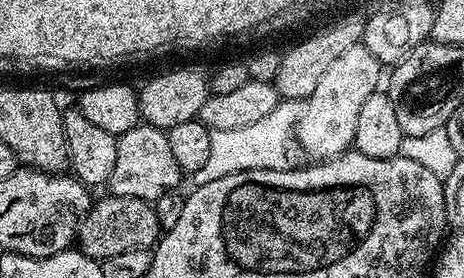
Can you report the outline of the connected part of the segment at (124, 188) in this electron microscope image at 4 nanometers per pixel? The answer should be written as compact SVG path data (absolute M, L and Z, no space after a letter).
M141 123L130 131L119 134L116 139L118 159L114 161L114 171L110 175L107 188L111 196L133 197L143 201L155 202L163 193L175 190L182 178L182 170L170 151L168 134L153 125Z

